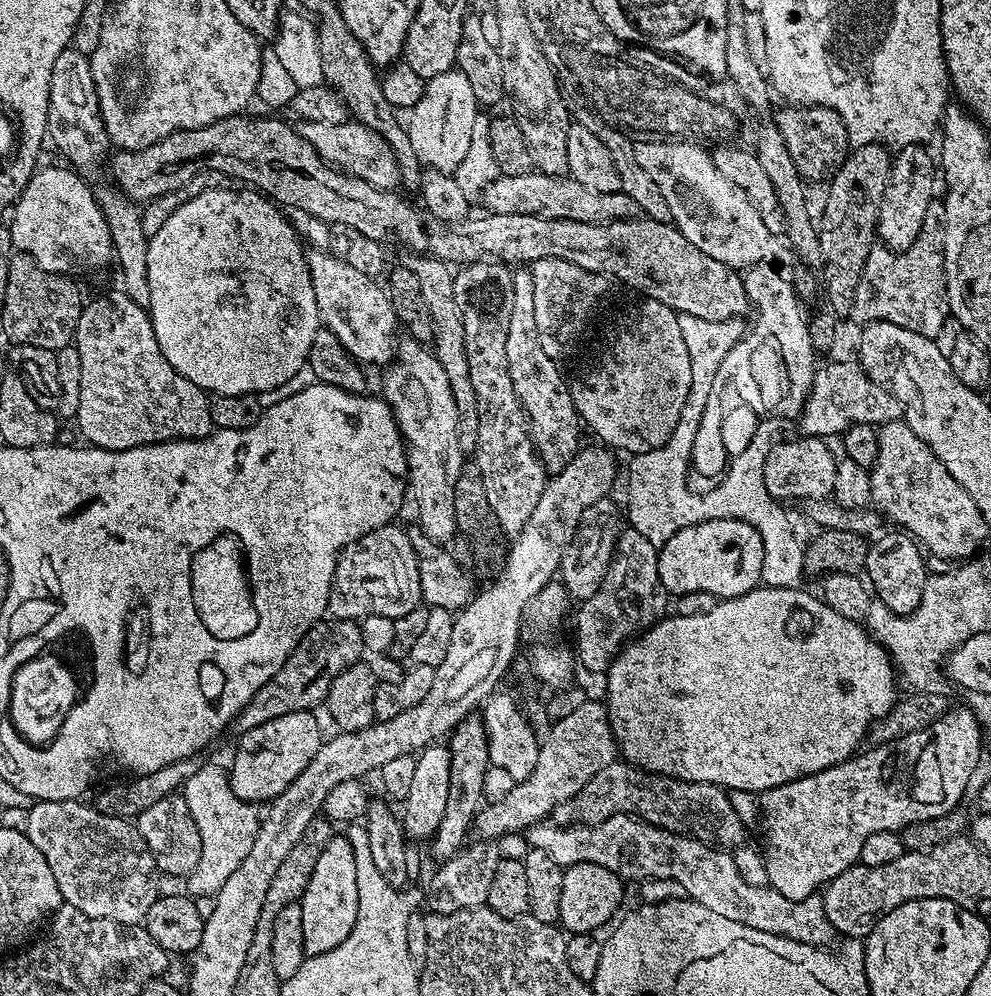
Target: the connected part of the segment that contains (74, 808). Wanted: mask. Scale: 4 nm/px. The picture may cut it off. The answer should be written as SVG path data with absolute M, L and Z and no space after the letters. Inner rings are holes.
M41 800L27 809L28 828L26 834L34 846L46 858L54 882L58 882L60 899L69 908L77 908L82 914L97 920L114 920L125 926L136 926L147 917L148 908L153 902L152 872L154 857L148 844L142 838L135 823L125 822L103 811L95 812L92 808L75 800Z

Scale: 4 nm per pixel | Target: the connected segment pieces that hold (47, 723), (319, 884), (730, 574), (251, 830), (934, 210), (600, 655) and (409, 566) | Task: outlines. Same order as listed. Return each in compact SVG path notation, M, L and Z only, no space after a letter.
M54 642L38 648L31 654L22 654L22 659L17 663L14 675L10 677L10 706L7 710L7 717L10 718L10 730L33 746L47 745L53 733L62 730L70 710L84 705L87 696L90 696L94 689L95 686L72 686L60 676L58 664L54 662Z
M336 834L318 854L318 866L298 901L302 914L304 948L308 956L321 956L348 937L358 918L358 866L347 835Z
M703 520L700 524L678 530L674 538L670 538L658 549L657 572L662 586L668 594L681 592L705 592L717 598L744 596L761 583L762 558L764 543L753 524L744 520Z
M197 767L196 773L184 783L182 795L186 806L190 806L190 814L194 818L194 822L198 826L198 834L202 838L202 854L198 866L186 877L188 889L187 895L192 898L201 898L200 896L215 897L216 893L222 890L222 886L226 886L226 878L230 878L230 874L234 874L234 870L238 870L238 866L242 866L242 862L250 854L250 846L254 846L254 838L260 833L262 820L256 817L256 812L249 801L243 800L236 796L230 783L230 776L227 771L224 772L220 768L204 768Z
M933 198L930 202L930 206L926 206L926 218L922 222L922 230L918 230L918 238L914 238L914 242L904 252L893 252L891 248L883 246L873 246L870 250L870 254L866 258L866 266L862 270L862 278L858 282L858 290L856 291L856 306L855 311L860 312L861 321L873 322L880 321L886 324L893 324L894 326L902 326L906 330L914 330L918 334L923 336L931 336L933 338L939 337L939 332L944 328L944 316L949 315L948 311L948 287L946 286L946 278L944 277L944 247L946 246L946 230L944 229L944 223L946 222L946 206L943 199Z
M602 590L579 605L574 616L578 645L574 654L578 667L574 672L575 687L585 692L589 701L599 701L607 691L607 669L621 647L620 635L624 632L624 608L620 600L609 590Z
M391 523L373 528L340 549L328 595L327 615L333 616L333 621L360 622L370 615L384 615L396 621L418 607L415 550L407 531L396 527Z

